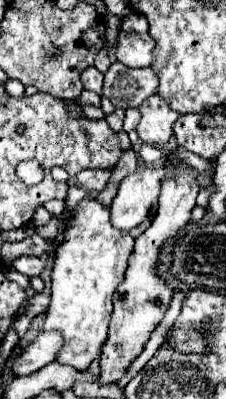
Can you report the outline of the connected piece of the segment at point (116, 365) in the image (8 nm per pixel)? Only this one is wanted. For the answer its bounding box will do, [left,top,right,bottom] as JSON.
[100,169,198,383]

